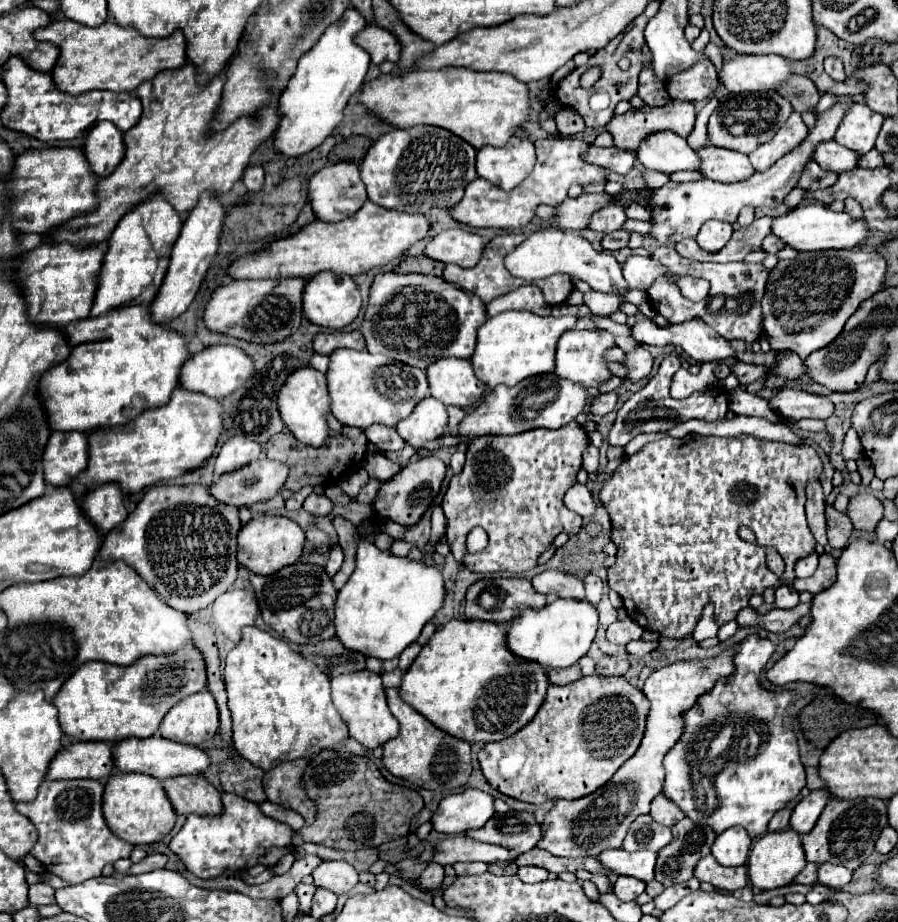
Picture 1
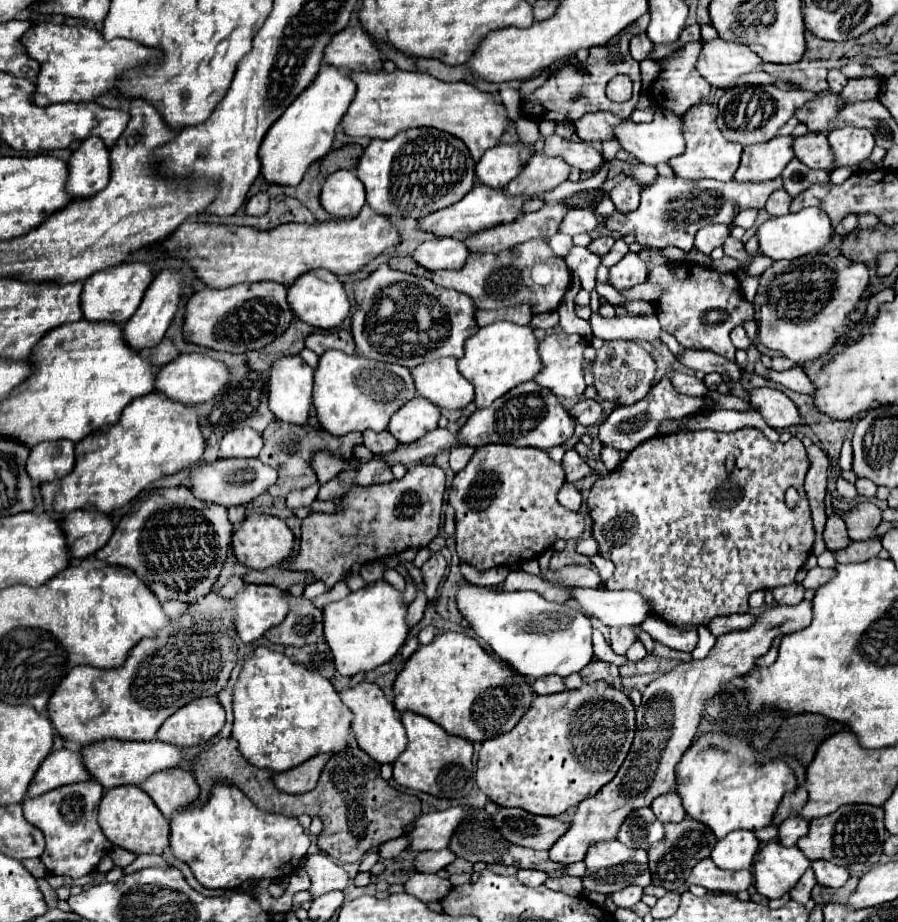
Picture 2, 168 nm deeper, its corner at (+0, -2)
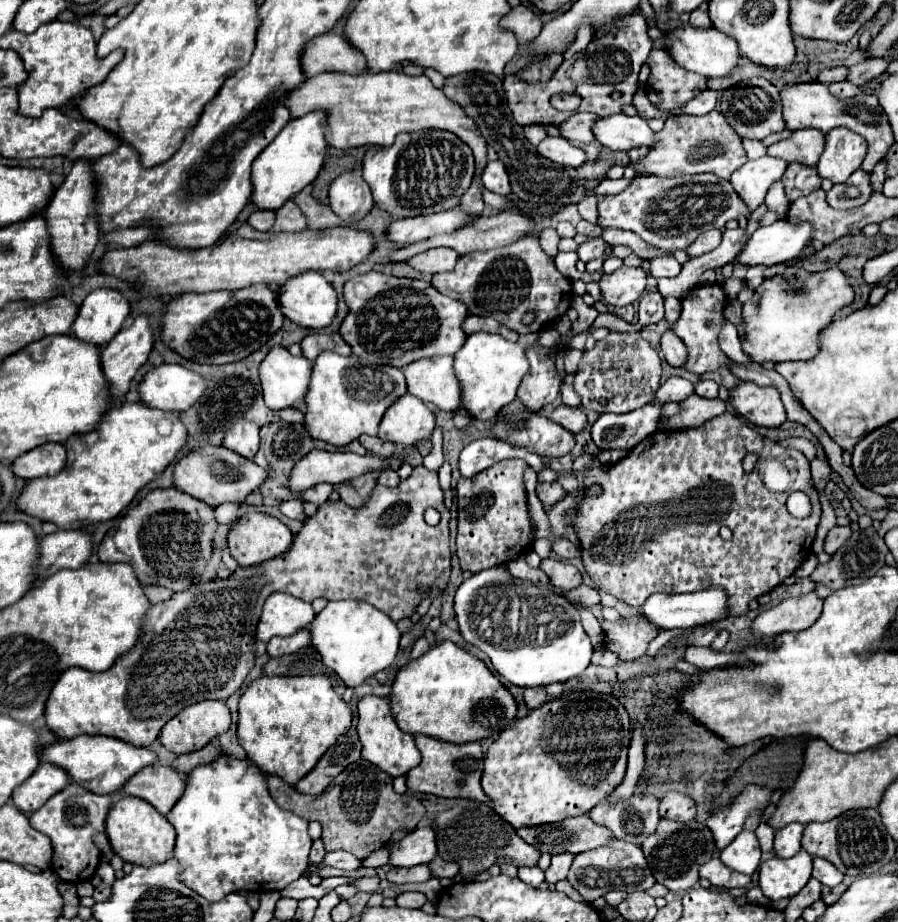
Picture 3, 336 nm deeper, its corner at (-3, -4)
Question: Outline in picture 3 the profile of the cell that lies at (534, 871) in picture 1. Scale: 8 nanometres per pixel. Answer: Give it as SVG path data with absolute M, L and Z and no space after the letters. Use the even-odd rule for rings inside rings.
M522 866L522 868L518 868L518 878L522 882L526 882L528 886L536 888L536 886L540 886L544 882L544 872L538 866L532 866L532 868Z

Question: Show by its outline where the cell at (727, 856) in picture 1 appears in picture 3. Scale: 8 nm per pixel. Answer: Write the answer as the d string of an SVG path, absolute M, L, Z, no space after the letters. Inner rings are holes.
M740 832L730 846L726 846L724 850L720 850L720 858L724 860L724 864L728 864L728 868L748 874L752 876L760 864L760 844L754 832Z

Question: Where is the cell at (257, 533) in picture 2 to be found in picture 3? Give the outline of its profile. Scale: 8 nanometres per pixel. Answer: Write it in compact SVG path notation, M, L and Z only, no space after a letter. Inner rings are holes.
M248 512L228 532L228 550L240 566L252 566L280 556L292 544L292 532L278 518Z

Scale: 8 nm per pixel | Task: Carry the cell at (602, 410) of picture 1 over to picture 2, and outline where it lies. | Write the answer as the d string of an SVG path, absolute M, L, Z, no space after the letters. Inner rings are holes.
M579 400L573 408L571 408L571 416L575 420L579 420L583 426L591 426L595 422L601 420L603 416L603 408L597 400Z

